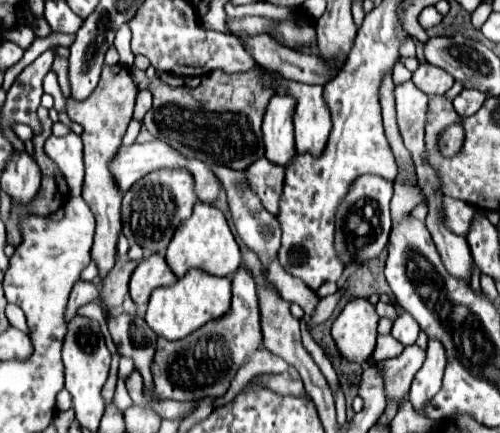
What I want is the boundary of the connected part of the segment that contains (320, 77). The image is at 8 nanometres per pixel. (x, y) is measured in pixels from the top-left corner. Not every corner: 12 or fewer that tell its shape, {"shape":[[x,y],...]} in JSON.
{"shape":[[239,35],[247,53],[285,79],[327,83],[323,61],[273,37]]}

